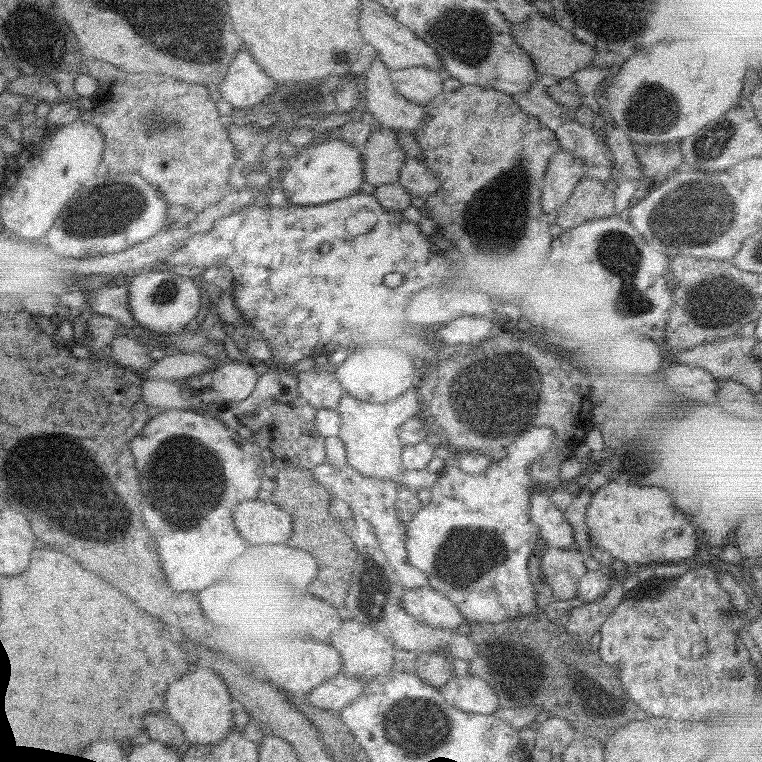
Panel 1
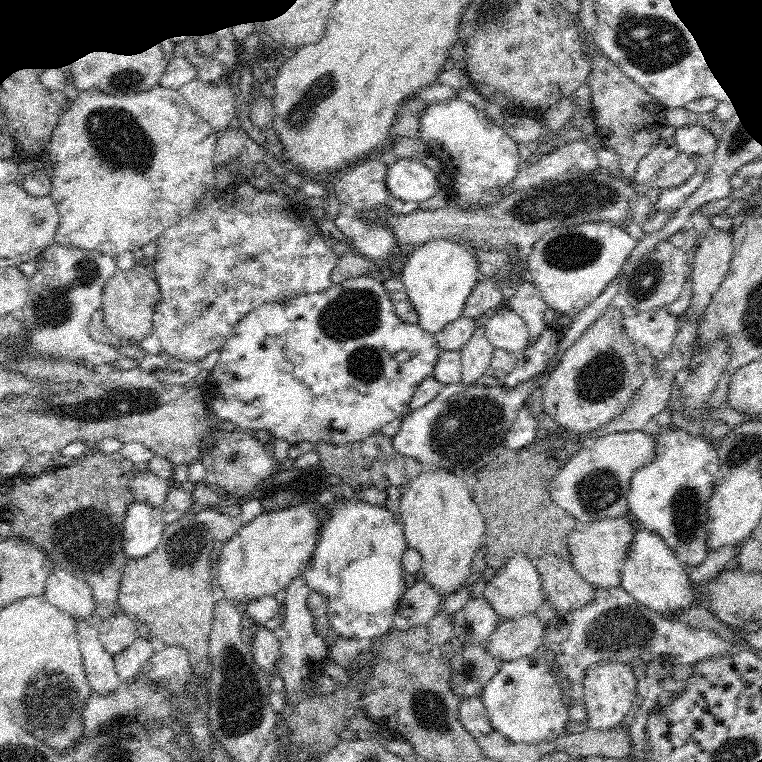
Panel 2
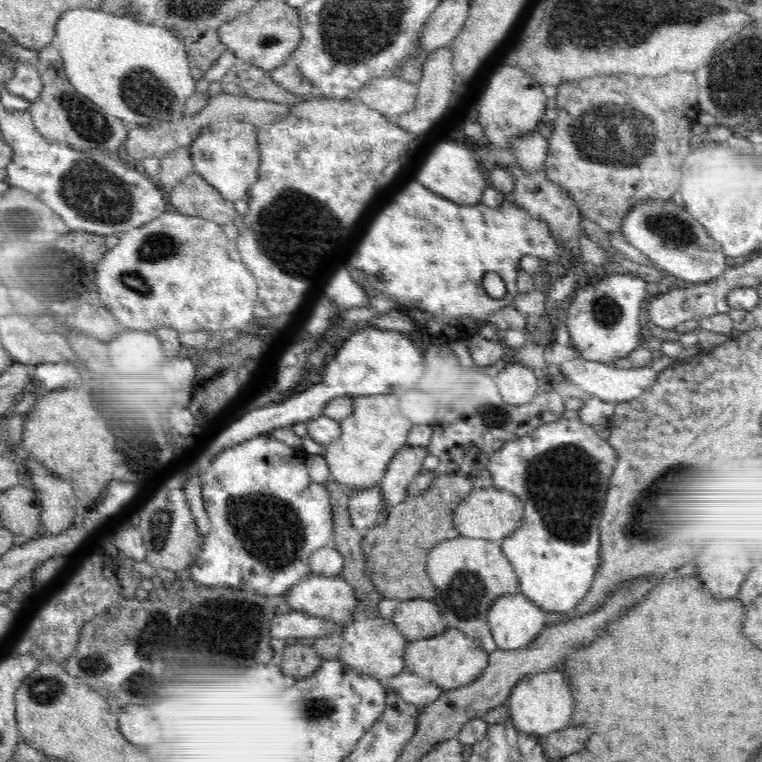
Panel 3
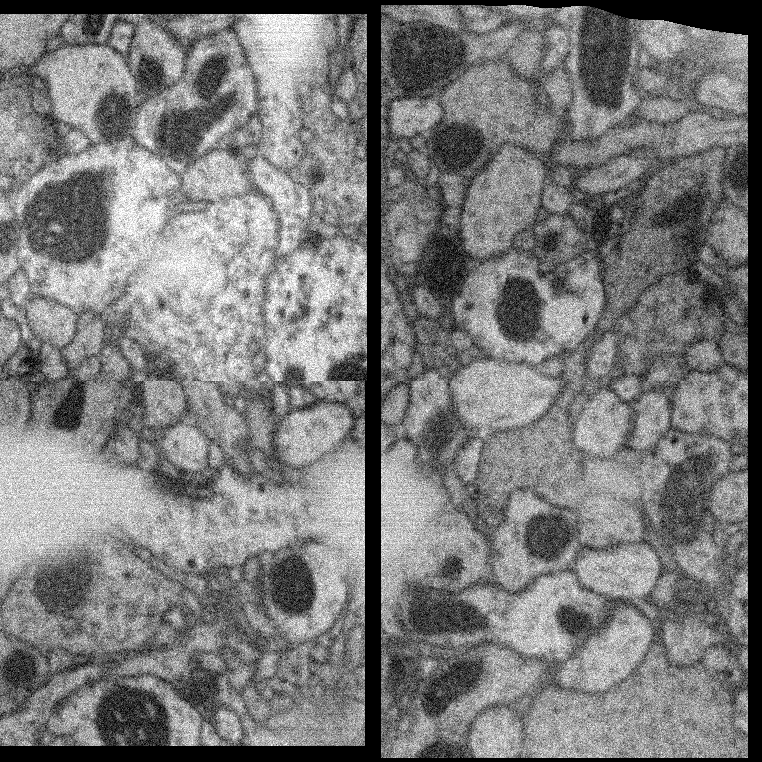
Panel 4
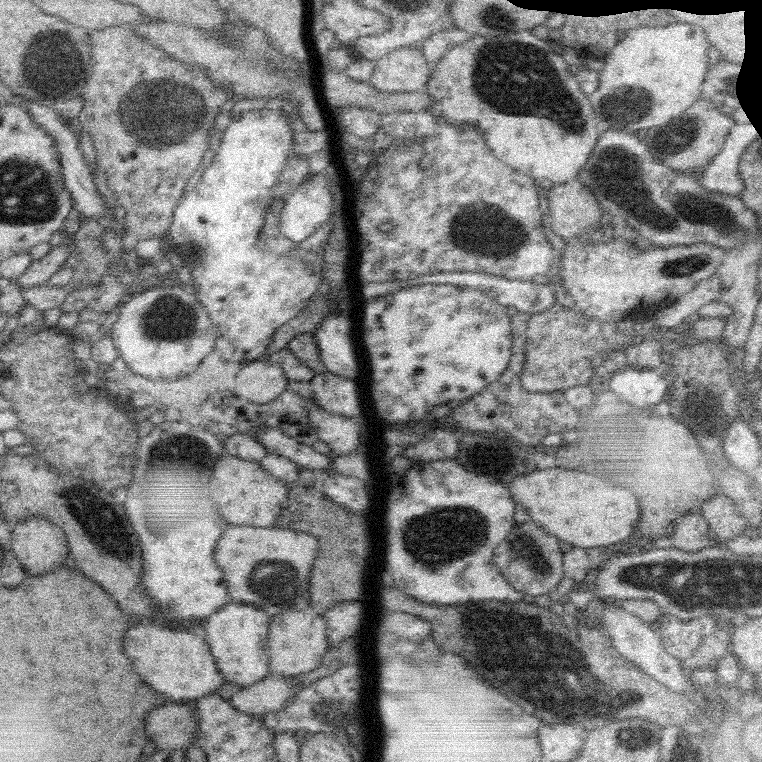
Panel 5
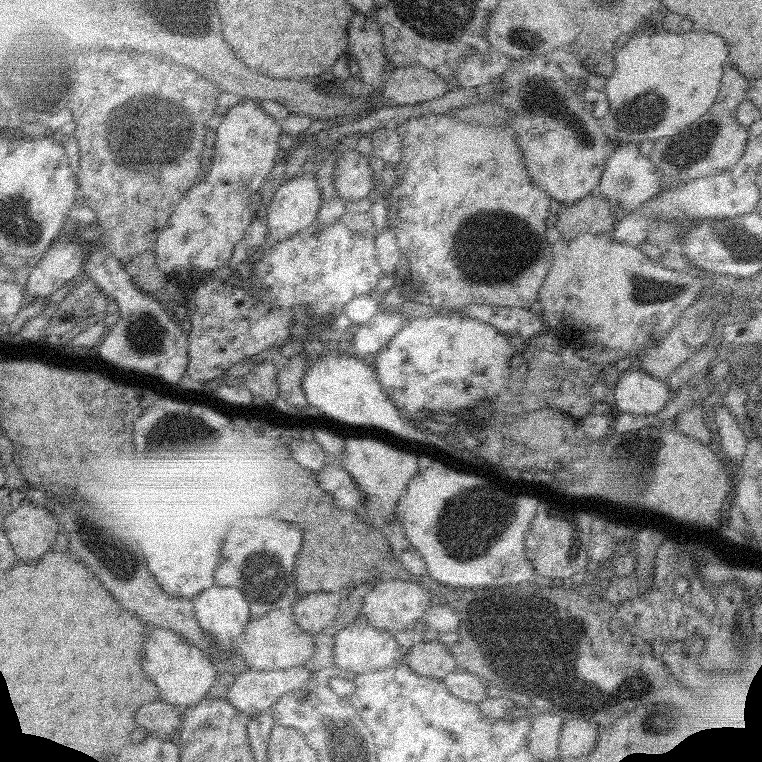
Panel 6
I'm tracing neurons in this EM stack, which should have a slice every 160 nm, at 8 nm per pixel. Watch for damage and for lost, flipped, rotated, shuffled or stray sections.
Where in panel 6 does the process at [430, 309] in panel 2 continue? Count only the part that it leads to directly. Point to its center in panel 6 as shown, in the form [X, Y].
[347, 390]

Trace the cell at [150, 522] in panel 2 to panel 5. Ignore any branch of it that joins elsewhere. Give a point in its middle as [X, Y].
[642, 388]

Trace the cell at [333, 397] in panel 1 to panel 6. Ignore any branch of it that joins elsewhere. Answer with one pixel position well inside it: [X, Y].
[289, 379]

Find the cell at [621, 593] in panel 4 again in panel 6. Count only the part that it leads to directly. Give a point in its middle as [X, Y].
[222, 612]

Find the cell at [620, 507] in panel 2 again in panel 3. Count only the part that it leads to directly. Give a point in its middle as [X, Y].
[469, 574]

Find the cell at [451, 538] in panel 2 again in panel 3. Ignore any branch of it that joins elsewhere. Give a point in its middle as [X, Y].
[378, 428]

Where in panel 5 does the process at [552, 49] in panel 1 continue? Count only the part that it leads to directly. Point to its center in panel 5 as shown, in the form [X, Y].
[496, 2]

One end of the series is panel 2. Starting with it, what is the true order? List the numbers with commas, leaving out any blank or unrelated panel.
2, 4, 5, 6, 3, 1

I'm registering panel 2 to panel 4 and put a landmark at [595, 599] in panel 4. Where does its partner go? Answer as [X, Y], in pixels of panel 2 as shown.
[666, 525]

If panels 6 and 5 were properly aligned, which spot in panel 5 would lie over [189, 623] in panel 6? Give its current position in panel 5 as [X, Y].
[206, 633]

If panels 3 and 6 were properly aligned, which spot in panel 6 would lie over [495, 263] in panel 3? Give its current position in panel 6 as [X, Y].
[259, 281]

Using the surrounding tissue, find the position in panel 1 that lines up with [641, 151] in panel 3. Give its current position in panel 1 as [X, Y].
[131, 137]

